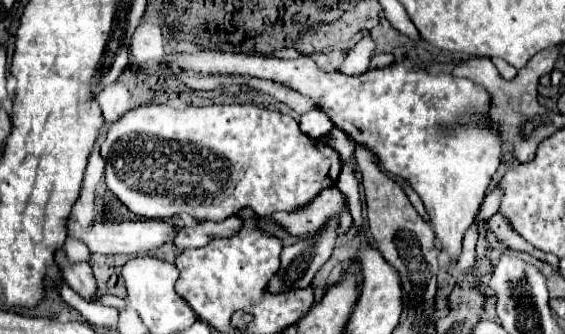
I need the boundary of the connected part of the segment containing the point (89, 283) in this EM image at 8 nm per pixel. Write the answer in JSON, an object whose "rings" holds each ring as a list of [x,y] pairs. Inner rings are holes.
{"rings":[[[59,251],[59,253],[57,253],[57,265],[59,265],[59,269],[63,271],[65,283],[67,283],[75,293],[79,293],[79,295],[81,295],[83,299],[87,299],[87,301],[95,301],[95,297],[97,297],[97,283],[95,283],[95,277],[93,277],[93,271],[91,271],[89,263],[69,265],[65,253]]]}

